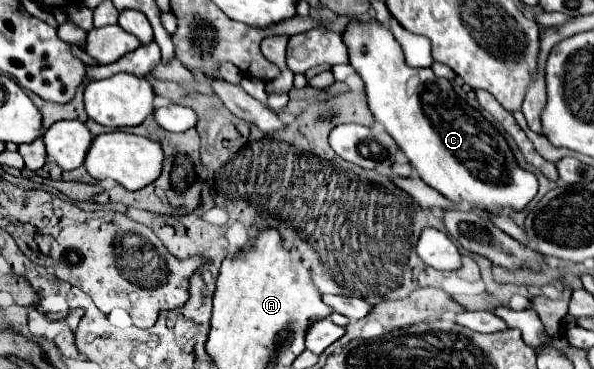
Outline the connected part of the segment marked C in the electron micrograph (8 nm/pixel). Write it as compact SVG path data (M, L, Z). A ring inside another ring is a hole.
M375 19L351 21L345 31L345 43L349 45L351 65L355 67L355 71L361 75L365 83L367 103L373 117L397 141L397 145L403 149L413 169L429 187L439 191L443 197L447 197L455 205L465 201L471 209L483 211L483 213L523 211L529 205L529 201L539 191L537 177L531 171L525 171L519 167L505 137L477 109L473 109L465 99L455 95L453 85L447 79L435 77L431 69L409 67L405 63L403 51L397 39L393 37L393 33ZM363 45L367 49L365 53L361 51Z

